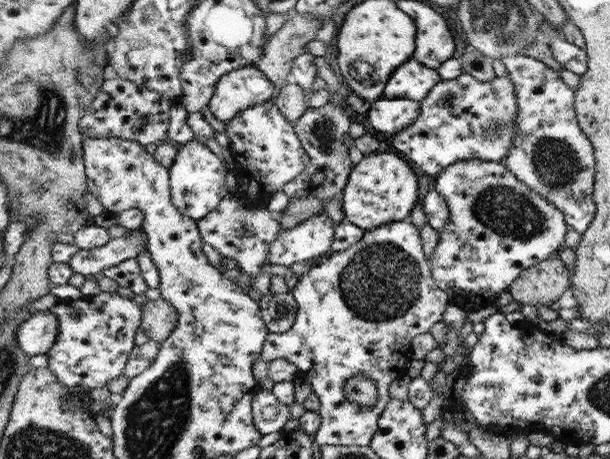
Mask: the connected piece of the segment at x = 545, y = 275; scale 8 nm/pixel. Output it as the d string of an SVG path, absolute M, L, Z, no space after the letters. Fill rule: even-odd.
M551 257L523 270L508 291L522 305L556 305L560 296L570 291L571 273L562 258Z

